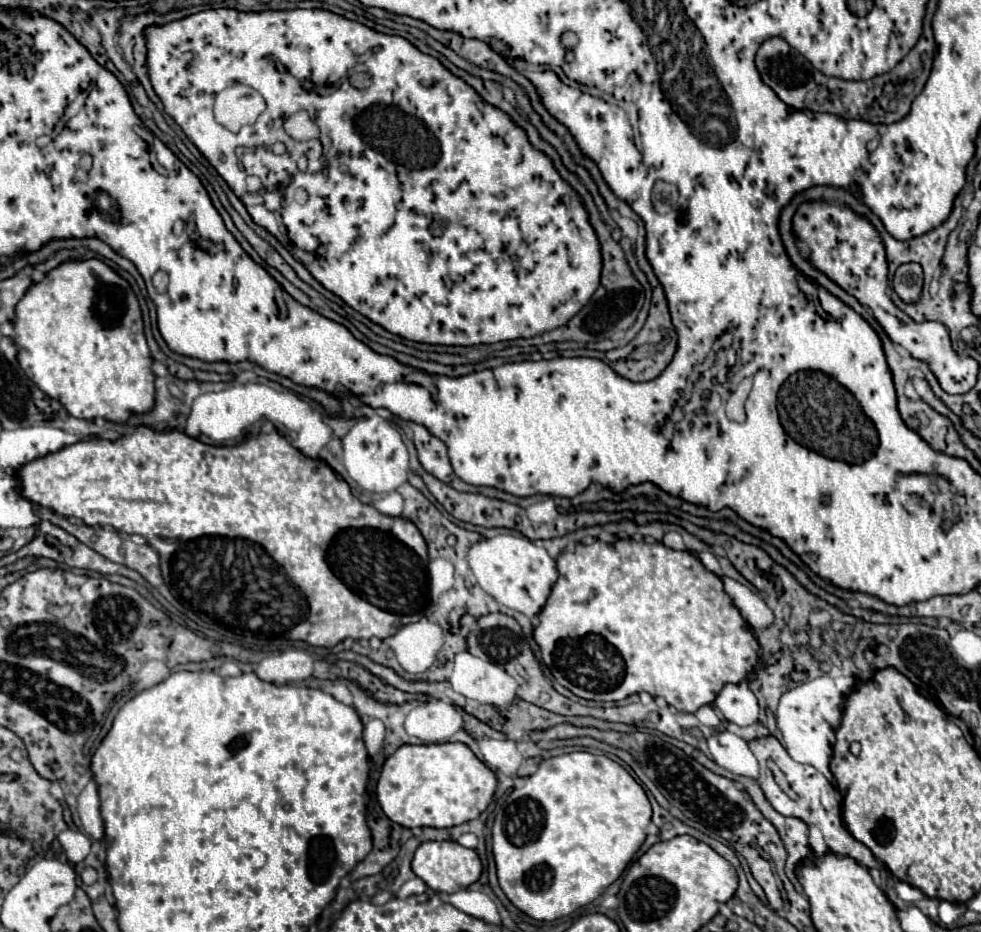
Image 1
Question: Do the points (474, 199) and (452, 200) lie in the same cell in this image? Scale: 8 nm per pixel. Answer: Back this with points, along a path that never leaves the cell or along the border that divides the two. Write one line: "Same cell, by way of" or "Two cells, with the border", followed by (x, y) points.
Same cell, by way of (465, 202)

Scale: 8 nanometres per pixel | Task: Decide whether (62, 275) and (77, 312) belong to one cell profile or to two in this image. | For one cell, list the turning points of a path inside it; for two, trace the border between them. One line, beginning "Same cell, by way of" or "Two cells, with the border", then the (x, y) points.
Same cell, by way of (76, 278)

